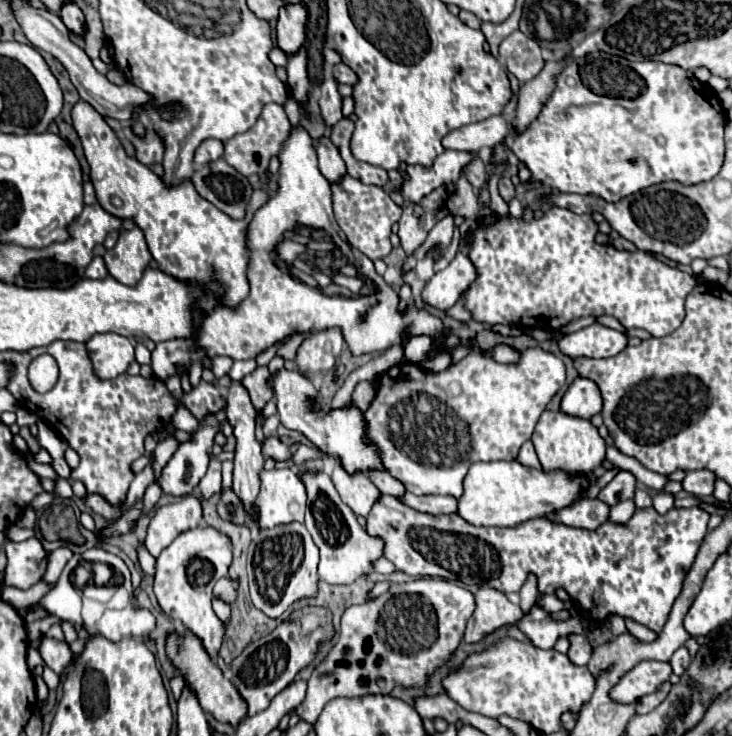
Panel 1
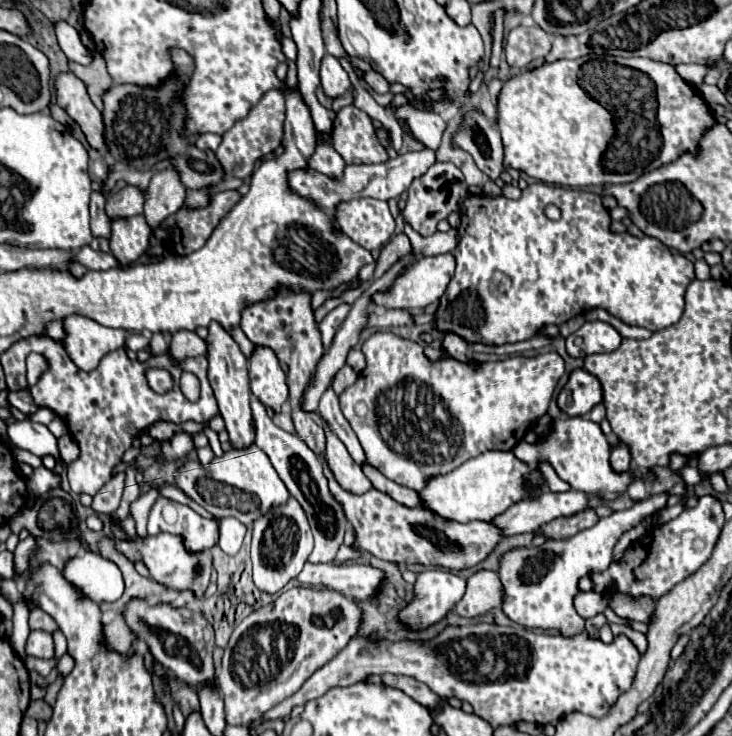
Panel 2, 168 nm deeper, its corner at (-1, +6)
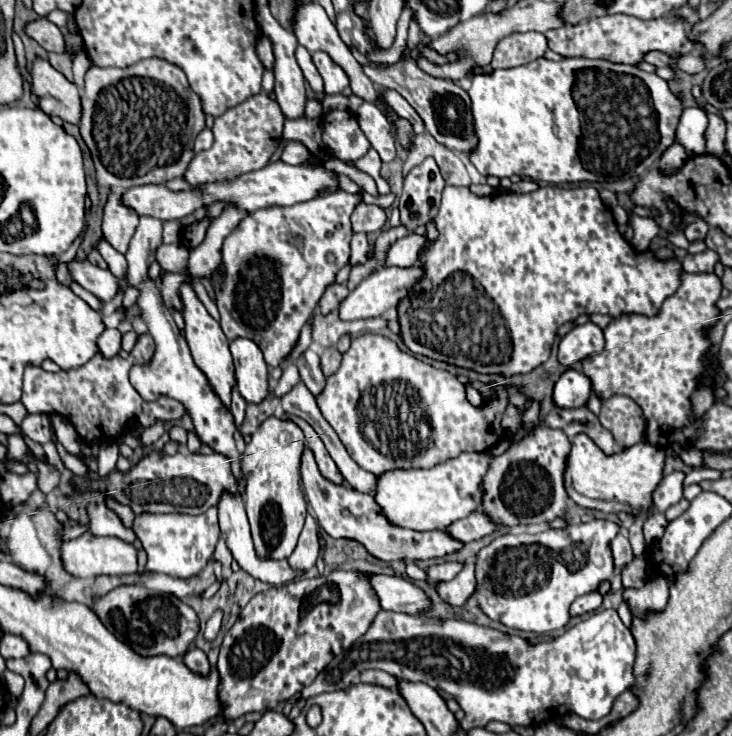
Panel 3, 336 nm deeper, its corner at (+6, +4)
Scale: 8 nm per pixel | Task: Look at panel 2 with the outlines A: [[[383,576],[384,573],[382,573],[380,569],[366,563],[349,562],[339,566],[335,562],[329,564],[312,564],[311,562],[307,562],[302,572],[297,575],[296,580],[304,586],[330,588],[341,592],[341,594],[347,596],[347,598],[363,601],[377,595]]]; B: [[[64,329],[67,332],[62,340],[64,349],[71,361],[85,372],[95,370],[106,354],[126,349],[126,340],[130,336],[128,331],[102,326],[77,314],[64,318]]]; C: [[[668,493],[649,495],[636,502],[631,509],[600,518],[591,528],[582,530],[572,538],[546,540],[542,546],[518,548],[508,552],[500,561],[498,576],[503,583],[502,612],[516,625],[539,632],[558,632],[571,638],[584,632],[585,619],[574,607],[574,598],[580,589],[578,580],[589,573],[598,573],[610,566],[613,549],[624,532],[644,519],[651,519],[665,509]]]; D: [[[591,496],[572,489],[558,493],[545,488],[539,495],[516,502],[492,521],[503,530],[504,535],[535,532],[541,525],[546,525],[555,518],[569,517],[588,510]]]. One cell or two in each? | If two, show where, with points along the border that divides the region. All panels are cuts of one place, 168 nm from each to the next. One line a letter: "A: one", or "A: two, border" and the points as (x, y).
A: one
B: one
C: one
D: one

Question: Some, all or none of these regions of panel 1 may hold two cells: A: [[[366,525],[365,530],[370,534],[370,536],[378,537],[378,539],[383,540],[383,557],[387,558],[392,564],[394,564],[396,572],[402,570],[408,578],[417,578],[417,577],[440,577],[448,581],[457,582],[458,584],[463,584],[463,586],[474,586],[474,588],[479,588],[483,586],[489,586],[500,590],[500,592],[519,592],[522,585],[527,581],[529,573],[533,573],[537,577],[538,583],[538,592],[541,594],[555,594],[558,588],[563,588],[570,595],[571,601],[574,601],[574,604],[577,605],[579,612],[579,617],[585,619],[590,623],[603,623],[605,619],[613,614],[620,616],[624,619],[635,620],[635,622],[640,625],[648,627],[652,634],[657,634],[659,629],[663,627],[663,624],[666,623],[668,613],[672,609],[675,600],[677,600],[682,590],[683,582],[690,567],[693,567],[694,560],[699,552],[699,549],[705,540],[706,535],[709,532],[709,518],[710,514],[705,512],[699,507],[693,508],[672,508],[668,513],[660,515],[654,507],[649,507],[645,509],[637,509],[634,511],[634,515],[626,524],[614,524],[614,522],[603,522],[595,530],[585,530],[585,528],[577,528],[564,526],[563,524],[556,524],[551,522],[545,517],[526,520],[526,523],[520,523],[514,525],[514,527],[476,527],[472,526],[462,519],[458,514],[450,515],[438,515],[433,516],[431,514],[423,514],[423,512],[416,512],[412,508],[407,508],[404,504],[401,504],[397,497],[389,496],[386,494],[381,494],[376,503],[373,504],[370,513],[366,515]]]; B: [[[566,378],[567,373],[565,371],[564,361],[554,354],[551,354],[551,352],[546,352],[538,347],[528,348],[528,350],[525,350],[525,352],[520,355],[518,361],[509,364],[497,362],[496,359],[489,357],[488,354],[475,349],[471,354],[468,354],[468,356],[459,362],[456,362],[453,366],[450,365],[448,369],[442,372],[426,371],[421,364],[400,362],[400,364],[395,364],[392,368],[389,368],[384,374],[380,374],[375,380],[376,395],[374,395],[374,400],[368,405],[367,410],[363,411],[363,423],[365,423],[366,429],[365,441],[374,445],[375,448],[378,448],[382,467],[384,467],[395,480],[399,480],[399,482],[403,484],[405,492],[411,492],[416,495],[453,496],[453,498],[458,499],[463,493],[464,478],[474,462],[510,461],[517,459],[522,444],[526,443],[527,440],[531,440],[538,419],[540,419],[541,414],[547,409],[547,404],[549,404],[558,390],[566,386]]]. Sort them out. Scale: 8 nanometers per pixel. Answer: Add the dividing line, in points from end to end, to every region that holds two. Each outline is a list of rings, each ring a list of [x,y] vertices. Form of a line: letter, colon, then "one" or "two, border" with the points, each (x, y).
A: one
B: one

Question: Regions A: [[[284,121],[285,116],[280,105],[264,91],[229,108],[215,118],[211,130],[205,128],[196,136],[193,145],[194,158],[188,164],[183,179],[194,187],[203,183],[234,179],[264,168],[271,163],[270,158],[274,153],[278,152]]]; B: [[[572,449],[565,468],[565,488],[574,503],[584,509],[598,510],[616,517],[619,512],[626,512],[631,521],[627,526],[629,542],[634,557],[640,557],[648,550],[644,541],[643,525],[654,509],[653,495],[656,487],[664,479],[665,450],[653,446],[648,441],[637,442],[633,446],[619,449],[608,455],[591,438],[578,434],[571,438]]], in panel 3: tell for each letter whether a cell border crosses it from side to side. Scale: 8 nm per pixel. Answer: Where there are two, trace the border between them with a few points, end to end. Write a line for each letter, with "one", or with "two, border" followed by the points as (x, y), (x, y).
A: two, border (211, 130), (211, 145), (207, 149), (195, 153)
B: one

